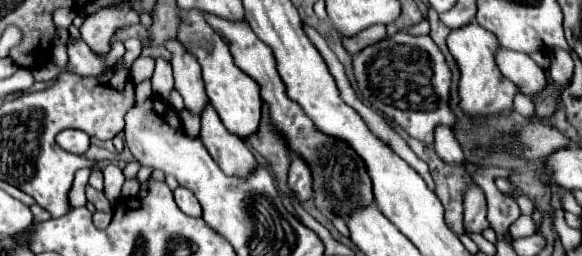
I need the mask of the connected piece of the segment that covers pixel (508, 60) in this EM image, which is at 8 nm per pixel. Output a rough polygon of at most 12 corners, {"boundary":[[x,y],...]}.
{"boundary":[[499,47],[503,77],[527,95],[547,87],[545,71],[527,53]]}

